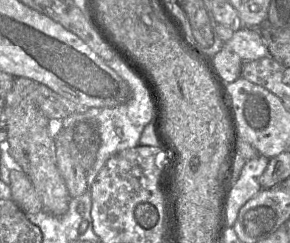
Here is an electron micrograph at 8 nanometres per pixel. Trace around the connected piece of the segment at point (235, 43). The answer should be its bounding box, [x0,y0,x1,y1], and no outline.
[224,28,269,62]

